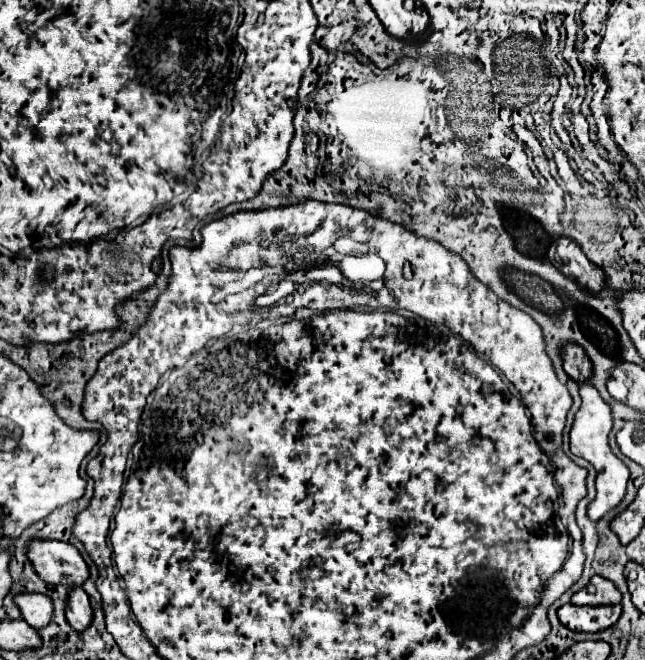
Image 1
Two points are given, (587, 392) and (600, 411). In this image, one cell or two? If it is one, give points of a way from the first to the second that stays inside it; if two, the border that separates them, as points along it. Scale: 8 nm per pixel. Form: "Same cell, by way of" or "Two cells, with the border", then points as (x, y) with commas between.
Same cell, by way of (597, 401)

